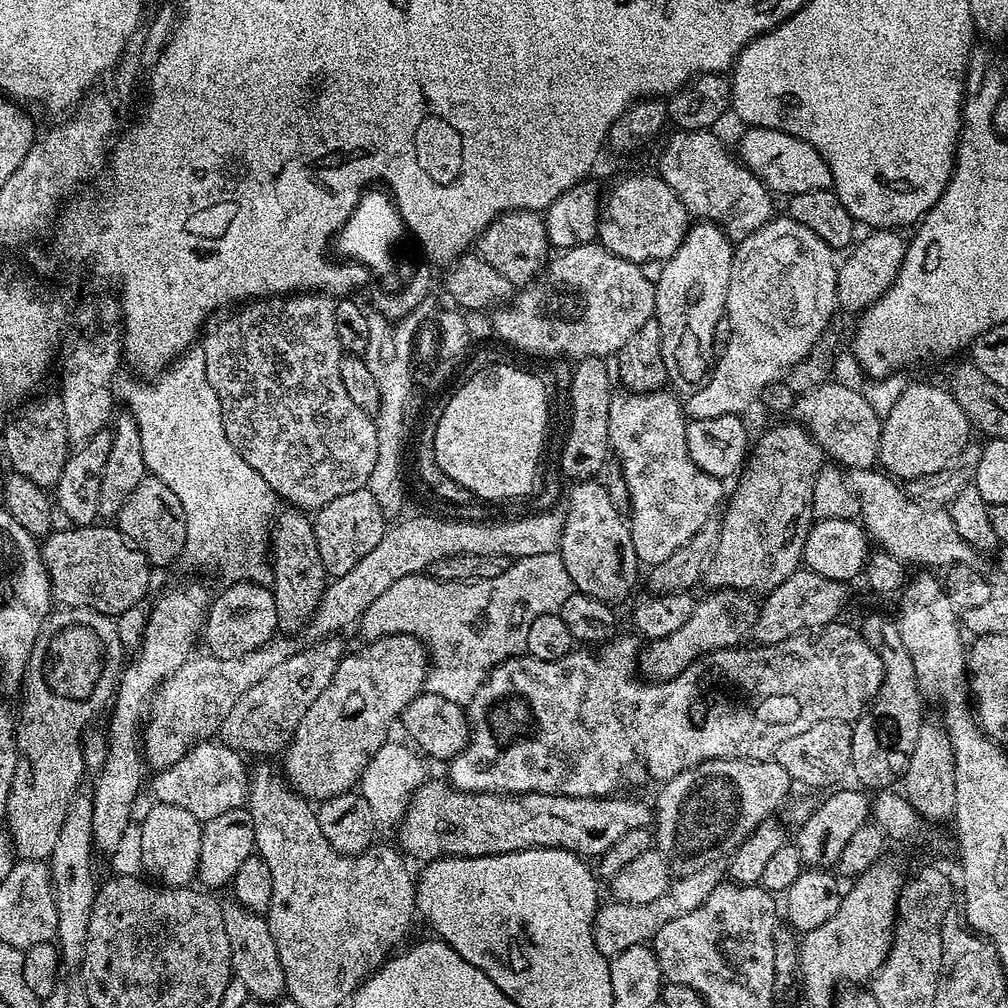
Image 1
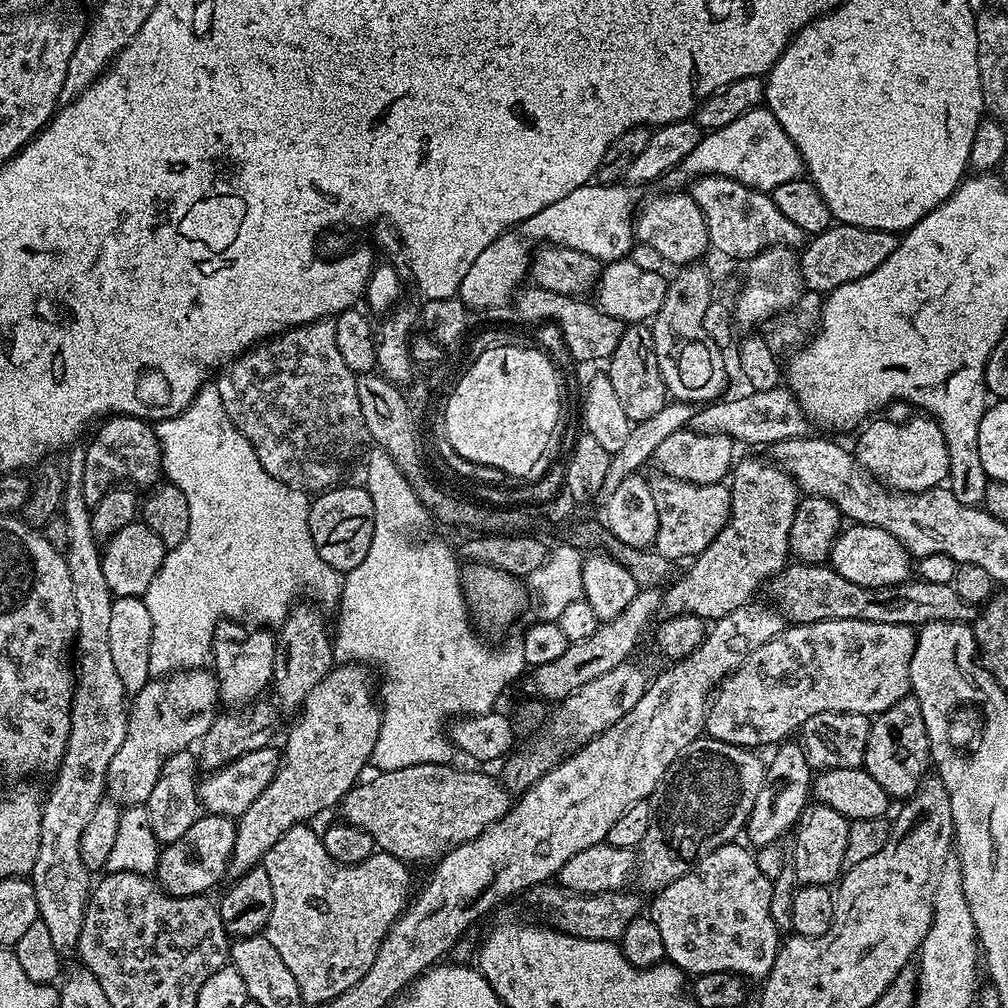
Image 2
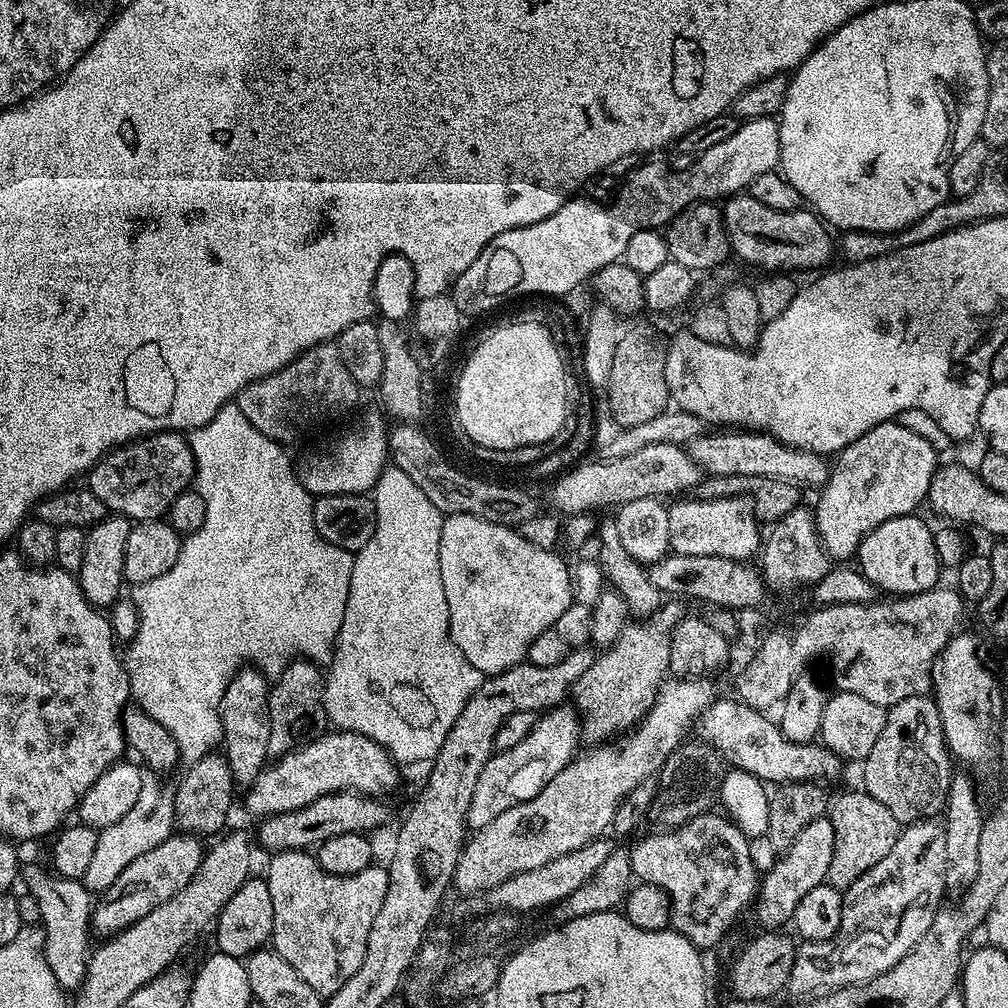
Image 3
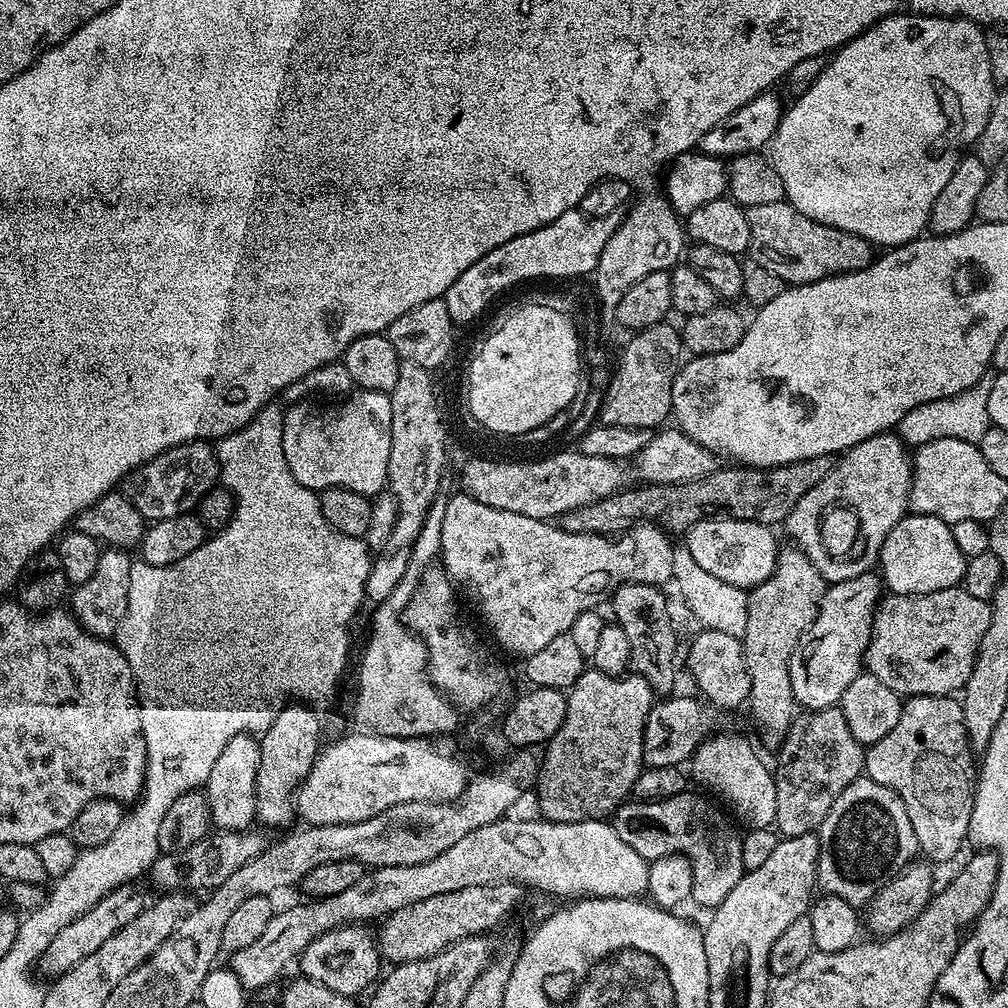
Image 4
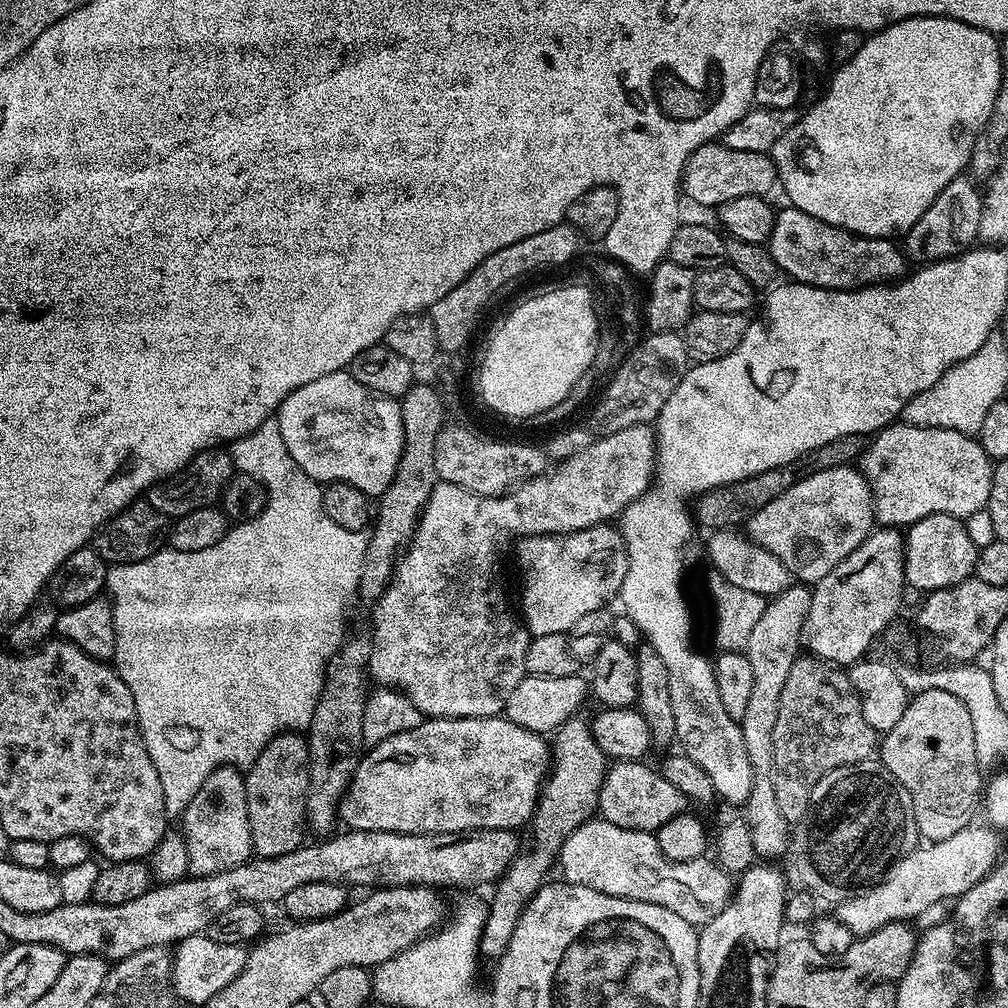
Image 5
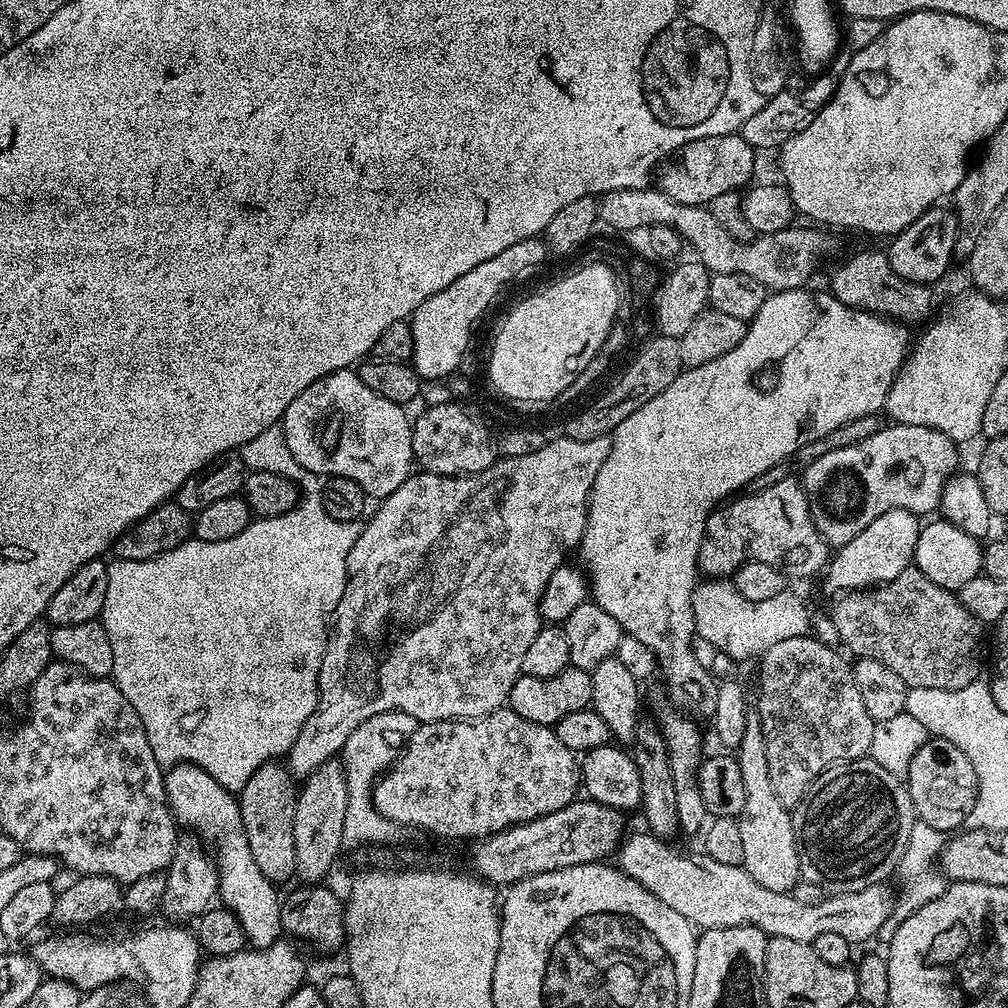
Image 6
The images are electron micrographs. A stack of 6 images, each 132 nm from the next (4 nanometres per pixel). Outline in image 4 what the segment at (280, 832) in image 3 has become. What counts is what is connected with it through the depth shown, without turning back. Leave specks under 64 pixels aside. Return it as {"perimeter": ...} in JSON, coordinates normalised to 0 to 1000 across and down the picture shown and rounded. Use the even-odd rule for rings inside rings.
{"perimeter":[[[221,823],[211,824],[202,832],[192,835],[192,839],[185,839],[180,845],[165,845],[151,856],[149,870],[156,886],[178,885],[180,883],[188,887],[205,886],[211,881],[220,879],[232,863],[244,859],[248,851],[256,851],[260,843],[266,840],[267,830],[262,830],[261,824],[243,823],[241,825],[224,825]]]}

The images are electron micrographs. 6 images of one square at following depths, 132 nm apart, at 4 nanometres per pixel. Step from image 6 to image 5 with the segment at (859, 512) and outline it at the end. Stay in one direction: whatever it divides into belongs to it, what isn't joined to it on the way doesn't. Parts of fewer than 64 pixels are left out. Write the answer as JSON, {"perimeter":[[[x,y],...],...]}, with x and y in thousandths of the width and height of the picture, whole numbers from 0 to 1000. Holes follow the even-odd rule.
{"perimeter":[[[886,419],[864,434],[851,463],[865,488],[868,519],[904,522],[923,510],[959,514],[977,507],[986,458],[967,432]]]}

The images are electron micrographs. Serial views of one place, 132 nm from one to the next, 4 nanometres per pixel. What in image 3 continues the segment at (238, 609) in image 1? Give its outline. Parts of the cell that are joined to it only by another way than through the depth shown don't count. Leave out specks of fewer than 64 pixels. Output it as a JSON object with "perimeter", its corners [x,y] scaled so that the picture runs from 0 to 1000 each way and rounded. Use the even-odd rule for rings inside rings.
{"perimeter":[[[243,661],[232,669],[224,681],[218,697],[220,712],[220,749],[226,753],[231,775],[235,779],[245,780],[267,757],[266,741],[268,740],[268,704],[266,703],[267,672],[257,663]]]}

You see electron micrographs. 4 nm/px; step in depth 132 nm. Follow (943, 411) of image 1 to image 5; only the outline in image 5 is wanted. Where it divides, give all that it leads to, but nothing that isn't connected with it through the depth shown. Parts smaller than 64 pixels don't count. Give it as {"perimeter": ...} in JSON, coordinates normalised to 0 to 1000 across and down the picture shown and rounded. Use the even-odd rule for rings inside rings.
{"perimeter":[[[814,463],[813,467],[799,476],[798,473],[791,475],[790,481],[780,486],[780,490],[768,494],[768,498],[761,502],[756,502],[756,506],[752,506],[740,517],[742,535],[764,546],[764,550],[768,550],[768,554],[772,554],[772,558],[776,558],[776,562],[780,562],[780,565],[791,576],[802,581],[808,581],[815,573],[819,573],[819,569],[823,569],[823,565],[827,565],[827,562],[831,562],[831,558],[841,552],[840,543],[813,548],[816,540],[825,540],[832,534],[833,524],[841,524],[844,520],[849,523],[850,532],[845,524],[837,528],[838,534],[846,535],[845,537],[862,531],[867,524],[865,488],[861,485],[861,478],[852,463]],[[816,483],[823,491],[829,492],[825,500],[833,504],[833,512],[824,512],[821,509],[821,504],[813,493],[817,488]]]}

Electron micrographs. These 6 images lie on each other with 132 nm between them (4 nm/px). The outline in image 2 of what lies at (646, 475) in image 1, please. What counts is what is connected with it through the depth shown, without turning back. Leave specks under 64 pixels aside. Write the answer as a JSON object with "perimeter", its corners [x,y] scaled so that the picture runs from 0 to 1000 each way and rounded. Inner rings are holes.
{"perimeter":[[[652,471],[645,483],[649,490],[649,503],[653,506],[653,530],[649,547],[668,558],[689,554],[712,534],[724,510],[726,485],[721,479],[689,480],[677,478],[668,472]]]}

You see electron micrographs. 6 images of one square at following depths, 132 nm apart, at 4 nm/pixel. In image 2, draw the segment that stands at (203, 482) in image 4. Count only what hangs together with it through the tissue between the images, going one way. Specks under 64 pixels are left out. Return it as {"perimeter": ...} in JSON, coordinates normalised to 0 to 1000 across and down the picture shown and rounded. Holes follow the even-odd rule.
{"perimeter":[[[112,411],[90,433],[91,438],[83,444],[85,466],[81,470],[81,490],[88,502],[96,500],[112,482],[124,478],[136,485],[145,484],[144,486],[160,479],[163,459],[159,449],[159,436],[148,418],[138,417],[136,413]]]}

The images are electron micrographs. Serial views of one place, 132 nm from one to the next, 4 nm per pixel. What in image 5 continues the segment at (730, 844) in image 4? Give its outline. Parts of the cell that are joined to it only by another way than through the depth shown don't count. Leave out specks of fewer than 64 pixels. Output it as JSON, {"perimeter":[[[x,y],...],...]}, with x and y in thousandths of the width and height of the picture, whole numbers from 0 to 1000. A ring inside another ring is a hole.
{"perimeter":[[[612,754],[599,768],[593,806],[601,815],[609,815],[609,819],[650,827],[658,817],[680,805],[679,798],[681,792],[677,784],[661,776],[661,772],[643,756]]]}

